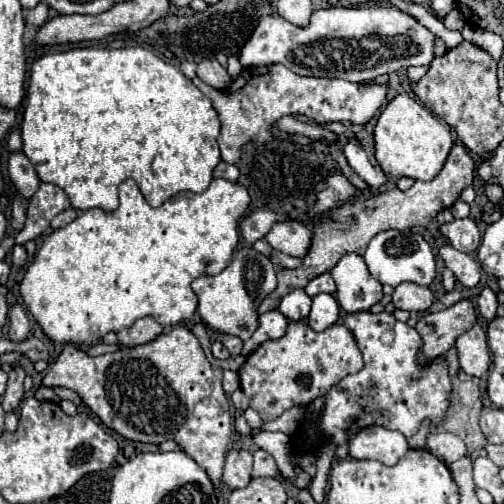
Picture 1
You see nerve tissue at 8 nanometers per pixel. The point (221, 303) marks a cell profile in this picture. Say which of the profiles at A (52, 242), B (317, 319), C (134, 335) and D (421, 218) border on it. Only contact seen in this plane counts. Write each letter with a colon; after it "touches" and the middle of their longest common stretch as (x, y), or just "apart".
A: touches (210, 273)
B: apart
C: apart
D: touches (269, 292)

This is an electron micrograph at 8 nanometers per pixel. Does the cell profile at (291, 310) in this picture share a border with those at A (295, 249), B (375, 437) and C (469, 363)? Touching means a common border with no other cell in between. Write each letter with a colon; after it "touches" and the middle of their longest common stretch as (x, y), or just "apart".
A: apart
B: apart
C: apart

